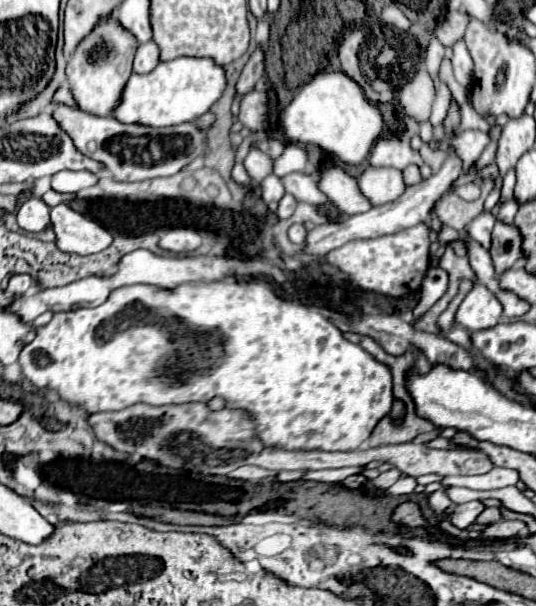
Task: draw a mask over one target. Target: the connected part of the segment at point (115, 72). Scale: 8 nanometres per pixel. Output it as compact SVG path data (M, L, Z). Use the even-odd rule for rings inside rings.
M103 20L95 26L95 32L87 36L73 58L67 62L67 78L71 82L71 92L83 112L95 116L109 116L119 104L125 84L131 76L131 60L135 56L137 40L131 40L115 20Z

